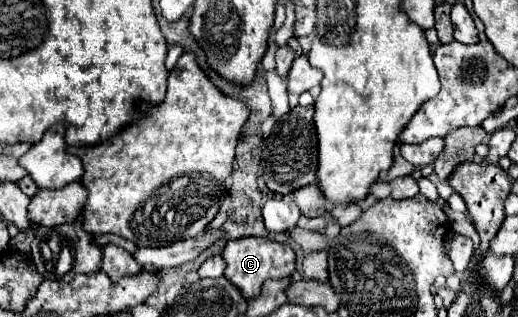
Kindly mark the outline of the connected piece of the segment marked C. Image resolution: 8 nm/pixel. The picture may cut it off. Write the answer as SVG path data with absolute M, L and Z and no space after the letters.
M237 238L227 240L223 248L223 258L227 262L225 278L241 290L245 300L259 296L265 280L281 280L289 278L295 272L295 252L289 246L279 242L271 242L267 238Z

